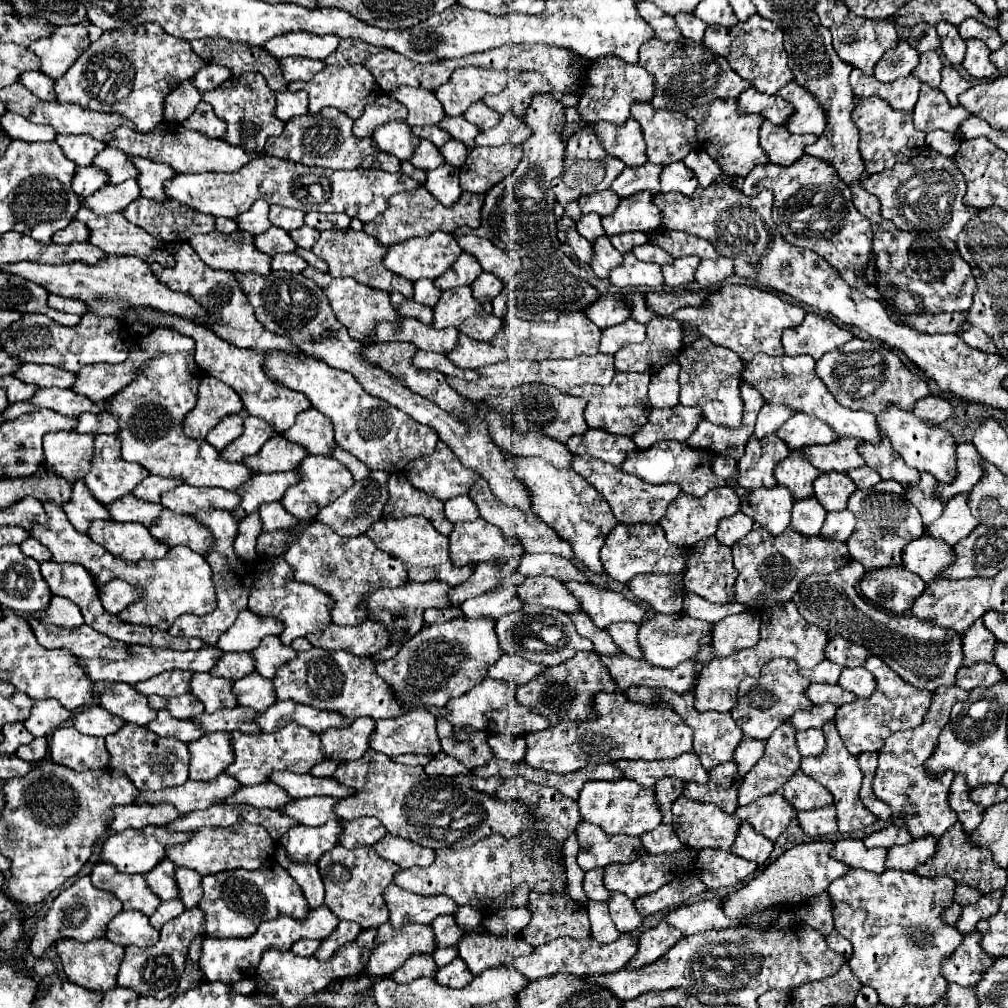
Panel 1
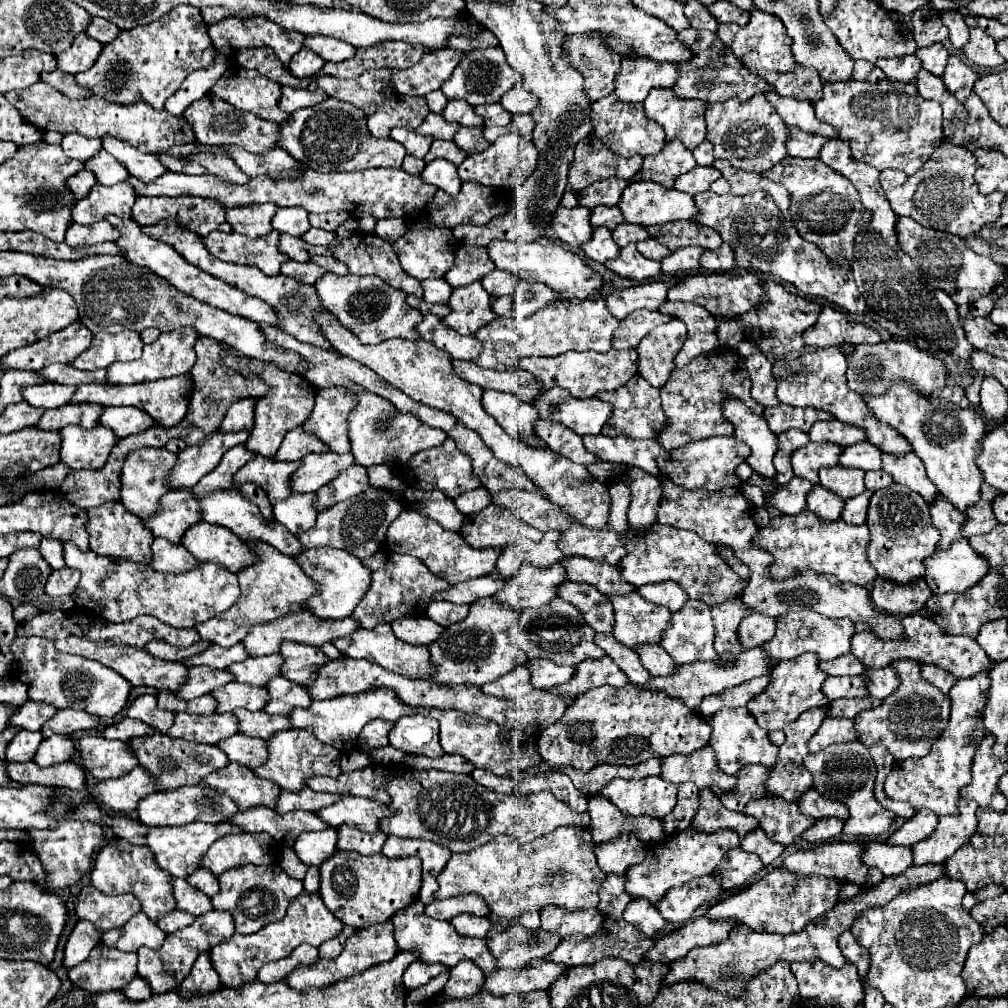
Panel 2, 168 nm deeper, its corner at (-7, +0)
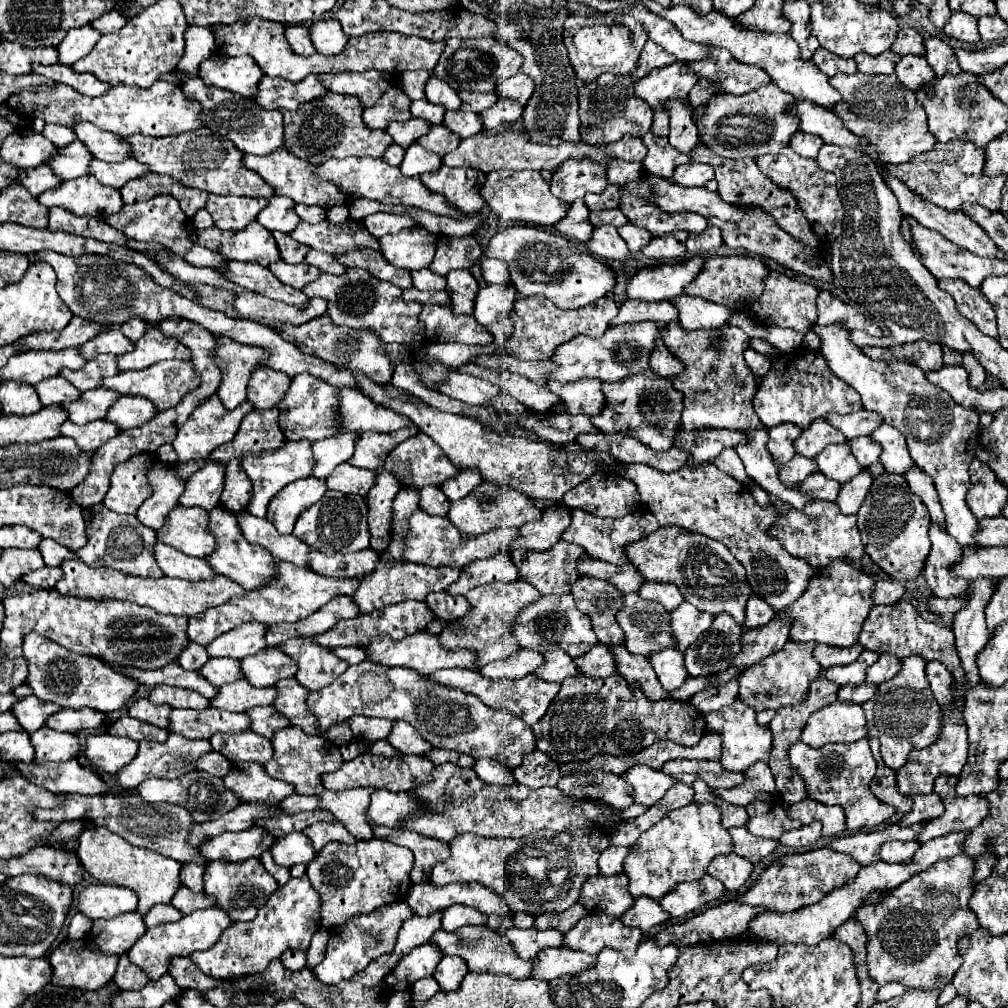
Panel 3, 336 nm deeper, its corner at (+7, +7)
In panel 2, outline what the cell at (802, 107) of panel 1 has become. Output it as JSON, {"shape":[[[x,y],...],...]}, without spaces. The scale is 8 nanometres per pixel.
{"shape":[[[846,81],[826,83],[822,99],[814,101],[816,117],[838,129],[842,141],[850,141],[852,157],[880,171],[900,169],[914,175],[938,149],[942,137],[942,107],[924,101],[914,83]]]}

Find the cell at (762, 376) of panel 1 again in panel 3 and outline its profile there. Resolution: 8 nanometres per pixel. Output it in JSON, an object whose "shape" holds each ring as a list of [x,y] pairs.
{"shape":[[[888,424],[878,426],[872,434],[872,440],[882,448],[880,462],[886,468],[886,472],[904,474],[912,466],[912,458],[906,450],[906,440],[896,428]]]}

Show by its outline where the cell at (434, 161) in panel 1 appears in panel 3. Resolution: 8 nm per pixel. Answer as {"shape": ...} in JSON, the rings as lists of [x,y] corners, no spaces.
{"shape":[[[440,124],[440,126],[432,126],[428,134],[420,136],[418,144],[438,156],[446,156],[460,144],[460,138],[454,132],[450,132],[444,124]]]}

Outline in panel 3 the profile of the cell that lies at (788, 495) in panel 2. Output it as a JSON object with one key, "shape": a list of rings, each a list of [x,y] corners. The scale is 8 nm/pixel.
{"shape":[[[794,456],[788,464],[780,466],[780,482],[788,488],[798,486],[806,476],[816,472],[816,462],[804,456]]]}

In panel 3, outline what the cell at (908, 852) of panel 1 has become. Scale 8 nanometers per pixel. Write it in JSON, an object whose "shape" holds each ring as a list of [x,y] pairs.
{"shape":[[[938,776],[934,792],[944,802],[944,814],[926,822],[918,832],[916,840],[920,844],[950,834],[950,832],[970,832],[988,814],[988,802],[982,796],[958,796],[954,792],[956,776]]]}

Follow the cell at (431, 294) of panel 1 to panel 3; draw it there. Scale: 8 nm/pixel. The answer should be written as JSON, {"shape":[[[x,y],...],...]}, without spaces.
{"shape":[[[430,268],[412,272],[412,280],[414,280],[414,288],[418,288],[418,290],[430,292],[430,290],[444,290],[446,288],[446,278],[436,276]]]}

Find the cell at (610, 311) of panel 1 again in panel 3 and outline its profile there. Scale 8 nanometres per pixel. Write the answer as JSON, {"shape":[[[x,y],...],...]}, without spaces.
{"shape":[[[690,258],[680,264],[662,264],[640,270],[626,286],[626,296],[640,300],[668,300],[682,294],[682,290],[696,278],[702,258]]]}

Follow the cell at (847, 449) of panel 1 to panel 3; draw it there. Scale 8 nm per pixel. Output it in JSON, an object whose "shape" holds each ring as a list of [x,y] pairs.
{"shape":[[[860,436],[860,438],[854,438],[854,440],[848,440],[846,442],[852,456],[858,460],[858,464],[862,468],[868,468],[868,464],[876,462],[878,456],[880,456],[880,446],[872,442],[870,436]]]}

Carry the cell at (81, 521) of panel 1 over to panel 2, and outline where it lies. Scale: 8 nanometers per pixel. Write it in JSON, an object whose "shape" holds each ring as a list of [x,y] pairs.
{"shape":[[[104,503],[100,507],[88,509],[86,529],[90,533],[90,549],[96,551],[96,555],[110,559],[130,559],[142,565],[150,565],[150,543],[154,541],[154,535],[144,525],[144,521],[136,515],[130,515],[122,503]]]}

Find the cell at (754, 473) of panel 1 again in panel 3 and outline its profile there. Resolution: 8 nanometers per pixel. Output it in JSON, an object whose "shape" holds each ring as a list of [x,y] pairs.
{"shape":[[[778,424],[776,428],[770,428],[768,434],[770,434],[770,440],[766,444],[768,452],[772,454],[774,462],[780,466],[780,464],[786,464],[792,456],[794,456],[794,448],[792,448],[792,442],[800,436],[800,428],[796,428],[794,424]]]}

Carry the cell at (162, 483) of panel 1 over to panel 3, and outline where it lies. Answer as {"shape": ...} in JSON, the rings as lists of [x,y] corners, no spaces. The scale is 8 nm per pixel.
{"shape":[[[218,396],[208,398],[204,404],[200,404],[200,408],[196,408],[192,412],[192,416],[186,420],[186,424],[178,430],[176,440],[172,442],[174,452],[178,456],[178,464],[190,462],[190,460],[202,460],[208,458],[220,444],[226,444],[228,440],[232,440],[232,436],[238,432],[238,426],[242,422],[242,416],[248,414],[248,410],[252,410],[250,402],[244,402],[240,408],[228,412],[226,408],[220,406]]]}

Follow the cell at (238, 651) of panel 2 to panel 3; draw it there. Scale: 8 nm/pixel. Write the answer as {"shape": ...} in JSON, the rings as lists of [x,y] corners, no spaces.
{"shape":[[[242,624],[226,634],[220,634],[216,640],[212,640],[206,646],[206,652],[212,658],[226,656],[226,658],[242,660],[244,656],[256,654],[262,648],[266,648],[264,632],[266,632],[266,624]]]}

